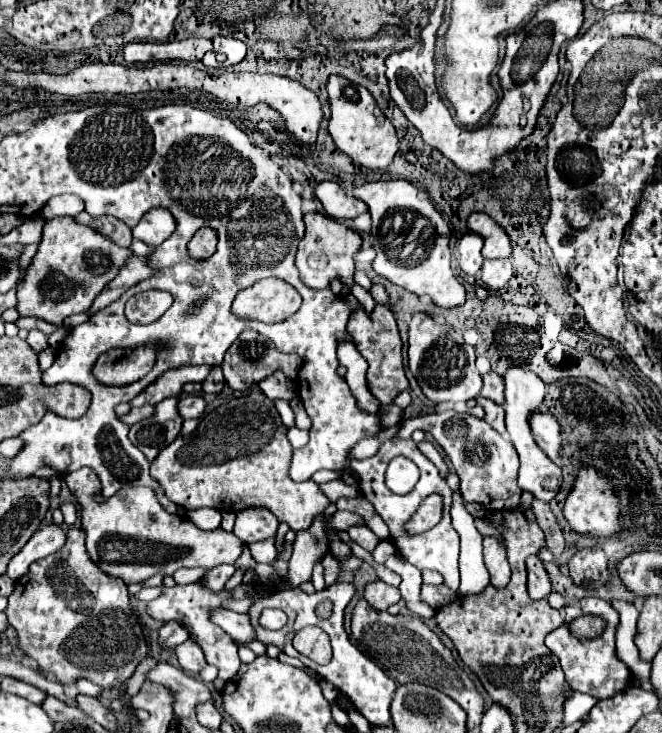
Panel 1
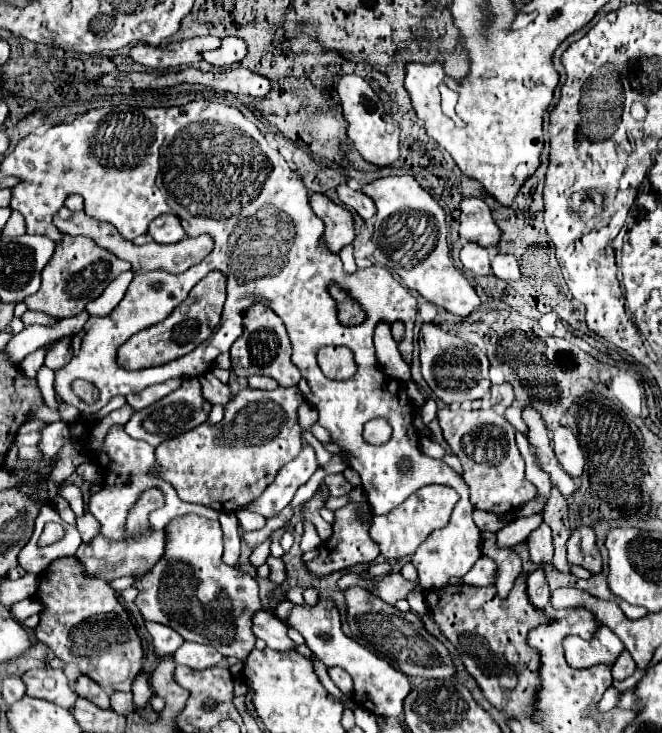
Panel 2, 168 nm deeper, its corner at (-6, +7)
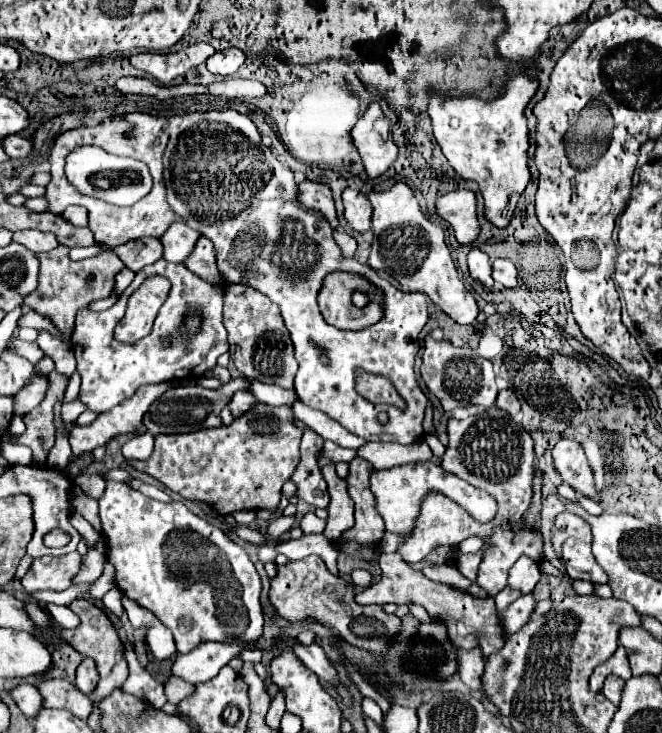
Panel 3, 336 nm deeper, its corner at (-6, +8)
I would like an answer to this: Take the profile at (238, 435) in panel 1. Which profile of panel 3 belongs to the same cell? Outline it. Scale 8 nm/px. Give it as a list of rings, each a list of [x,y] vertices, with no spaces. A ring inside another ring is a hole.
[[[257,401],[229,427],[201,429],[181,435],[157,435],[155,451],[147,461],[127,461],[129,467],[155,477],[183,499],[197,499],[221,515],[235,511],[275,509],[281,487],[301,461],[301,429],[295,425],[291,405],[267,405]]]

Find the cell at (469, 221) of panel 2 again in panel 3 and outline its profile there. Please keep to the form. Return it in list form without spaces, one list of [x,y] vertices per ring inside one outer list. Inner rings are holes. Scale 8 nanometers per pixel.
[[[467,189],[451,191],[437,199],[437,213],[451,223],[461,245],[471,245],[481,233],[477,217],[477,197]]]

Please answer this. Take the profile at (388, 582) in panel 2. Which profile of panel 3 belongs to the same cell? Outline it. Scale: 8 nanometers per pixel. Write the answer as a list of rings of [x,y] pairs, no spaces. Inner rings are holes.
[[[395,553],[393,555],[381,555],[379,565],[381,565],[381,573],[383,573],[381,581],[373,583],[365,591],[359,591],[355,601],[359,601],[361,605],[371,605],[371,603],[377,603],[377,605],[419,603],[427,609],[427,613],[431,617],[437,617],[439,621],[443,621],[443,625],[447,627],[449,639],[455,647],[469,651],[469,649],[479,645],[481,651],[483,651],[483,659],[487,659],[489,653],[495,653],[495,651],[503,649],[503,643],[507,639],[503,635],[505,633],[503,623],[501,623],[501,617],[497,613],[493,597],[477,599],[477,597],[471,597],[471,593],[467,593],[463,589],[433,583],[423,573],[419,573],[411,565],[407,565],[401,557],[395,557]]]

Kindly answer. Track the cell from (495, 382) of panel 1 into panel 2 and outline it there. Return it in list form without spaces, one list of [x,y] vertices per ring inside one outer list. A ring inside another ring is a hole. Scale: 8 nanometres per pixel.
[[[509,383],[492,385],[490,389],[490,400],[493,405],[508,408],[515,400],[515,394]]]

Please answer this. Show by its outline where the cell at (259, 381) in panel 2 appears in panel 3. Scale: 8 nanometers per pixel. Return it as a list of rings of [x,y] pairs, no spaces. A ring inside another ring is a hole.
[[[231,379],[227,385],[219,389],[203,389],[201,385],[187,385],[179,389],[171,389],[167,395],[157,399],[149,411],[143,417],[143,427],[151,435],[161,435],[161,433],[189,433],[189,431],[199,431],[199,429],[209,429],[209,427],[221,427],[221,409],[227,405],[227,397],[231,397],[233,391],[239,389],[249,389],[249,379]]]

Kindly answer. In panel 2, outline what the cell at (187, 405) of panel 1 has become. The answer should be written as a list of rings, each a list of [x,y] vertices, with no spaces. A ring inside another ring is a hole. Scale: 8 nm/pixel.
[[[205,372],[199,380],[201,380],[203,396],[205,396],[207,402],[225,406],[225,404],[231,400],[231,388],[229,388],[229,384],[223,384],[223,382],[217,380],[211,372]]]

